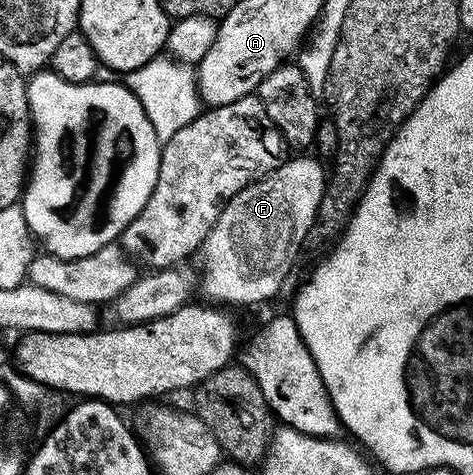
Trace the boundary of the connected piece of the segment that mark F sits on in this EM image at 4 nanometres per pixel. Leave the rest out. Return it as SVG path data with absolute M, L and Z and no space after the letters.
M295 155L283 162L281 167L277 167L271 173L266 173L263 177L259 177L253 183L249 183L241 191L237 191L237 195L233 195L233 199L229 199L229 203L221 211L221 215L217 219L217 223L209 231L209 235L203 240L201 250L201 258L203 257L203 289L212 297L210 299L215 303L222 303L224 306L229 305L255 305L258 301L267 301L276 292L280 292L283 280L287 278L296 268L295 260L301 257L303 253L303 244L305 243L305 235L309 235L309 227L313 227L315 216L317 215L317 207L321 203L323 194L327 191L327 182L329 180L328 170L323 170L323 165L318 161L320 158L307 157L311 155Z

